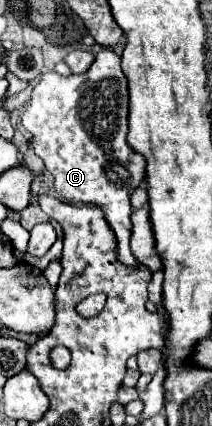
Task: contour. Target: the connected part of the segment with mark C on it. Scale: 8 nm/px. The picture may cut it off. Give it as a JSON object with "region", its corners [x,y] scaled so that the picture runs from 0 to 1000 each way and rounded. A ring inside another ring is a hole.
{"region":[[[486,113],[401,174],[278,178],[259,164],[193,174],[146,239],[99,272],[99,291],[156,315],[146,343],[165,362],[259,413],[269,455],[325,474],[458,479],[552,554],[552,610],[608,629],[646,629],[656,610],[608,582],[608,460],[684,418],[684,371],[590,329],[608,305],[599,268],[608,216],[571,136],[533,113]]]}

